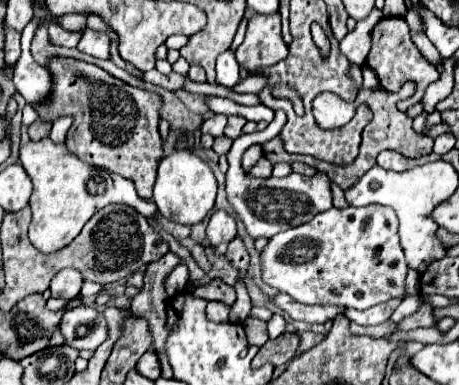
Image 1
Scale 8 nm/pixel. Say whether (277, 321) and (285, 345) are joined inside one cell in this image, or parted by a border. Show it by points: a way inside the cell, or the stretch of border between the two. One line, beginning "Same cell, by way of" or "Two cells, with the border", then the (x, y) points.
Two cells, with the border (269, 339), (275, 340), (276, 338), (280, 338), (280, 336), (283, 336), (285, 333), (287, 333)

